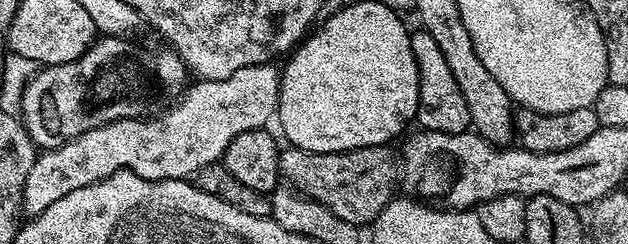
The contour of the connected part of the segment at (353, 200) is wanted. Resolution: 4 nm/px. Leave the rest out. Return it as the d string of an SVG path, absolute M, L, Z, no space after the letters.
M379 144L356 148L352 152L314 154L290 147L279 153L279 175L297 192L326 206L331 213L338 214L342 222L357 226L371 225L394 199L395 192L392 191L398 188L398 156L392 150Z

